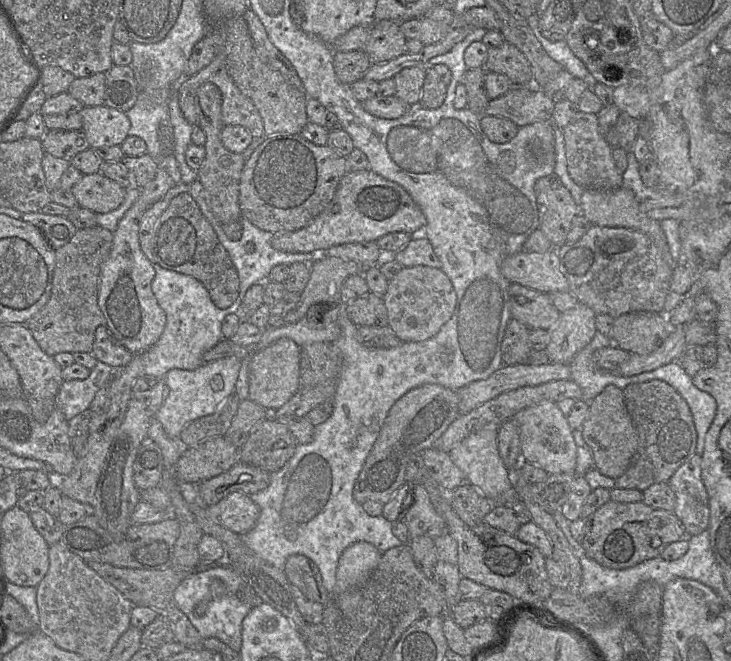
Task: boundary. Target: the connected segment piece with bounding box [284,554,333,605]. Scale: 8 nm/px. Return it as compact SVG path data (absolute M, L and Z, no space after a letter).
M294 554L287 558L284 573L310 600L326 605L333 596L325 589L317 565L308 557Z

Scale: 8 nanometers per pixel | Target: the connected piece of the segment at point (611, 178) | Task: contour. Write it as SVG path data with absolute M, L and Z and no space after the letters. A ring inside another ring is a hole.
M578 111L563 128L567 170L573 181L584 189L615 190L623 187L623 173L615 165L612 147L600 133L598 115Z

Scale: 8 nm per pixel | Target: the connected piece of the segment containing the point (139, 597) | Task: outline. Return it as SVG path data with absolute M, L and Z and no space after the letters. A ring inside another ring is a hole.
M86 562L105 581L114 586L133 607L150 607L162 612L173 601L173 595L178 585L194 570L181 570L170 567L165 570L142 570L116 567L108 563Z

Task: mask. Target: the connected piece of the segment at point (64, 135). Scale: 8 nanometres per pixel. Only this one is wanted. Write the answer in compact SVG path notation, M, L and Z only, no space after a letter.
M48 130L41 142L45 153L68 161L76 154L90 148L82 130Z

